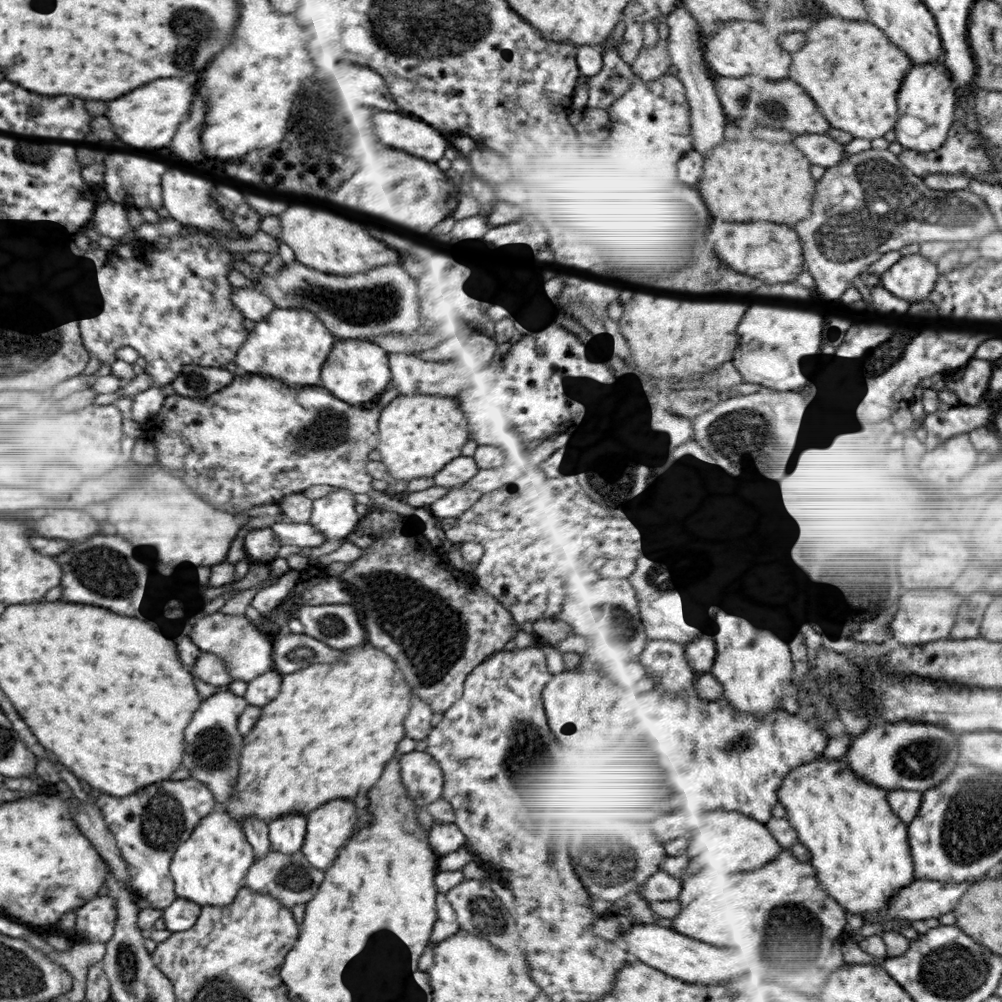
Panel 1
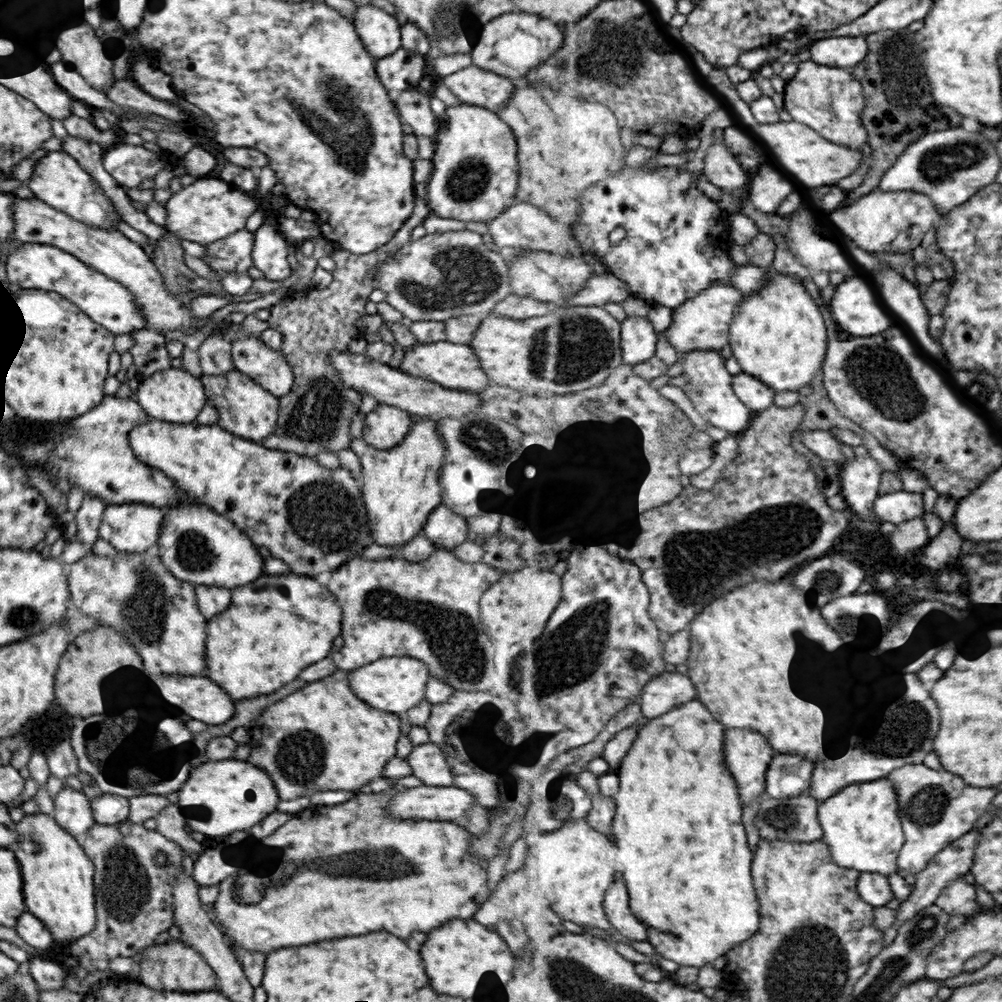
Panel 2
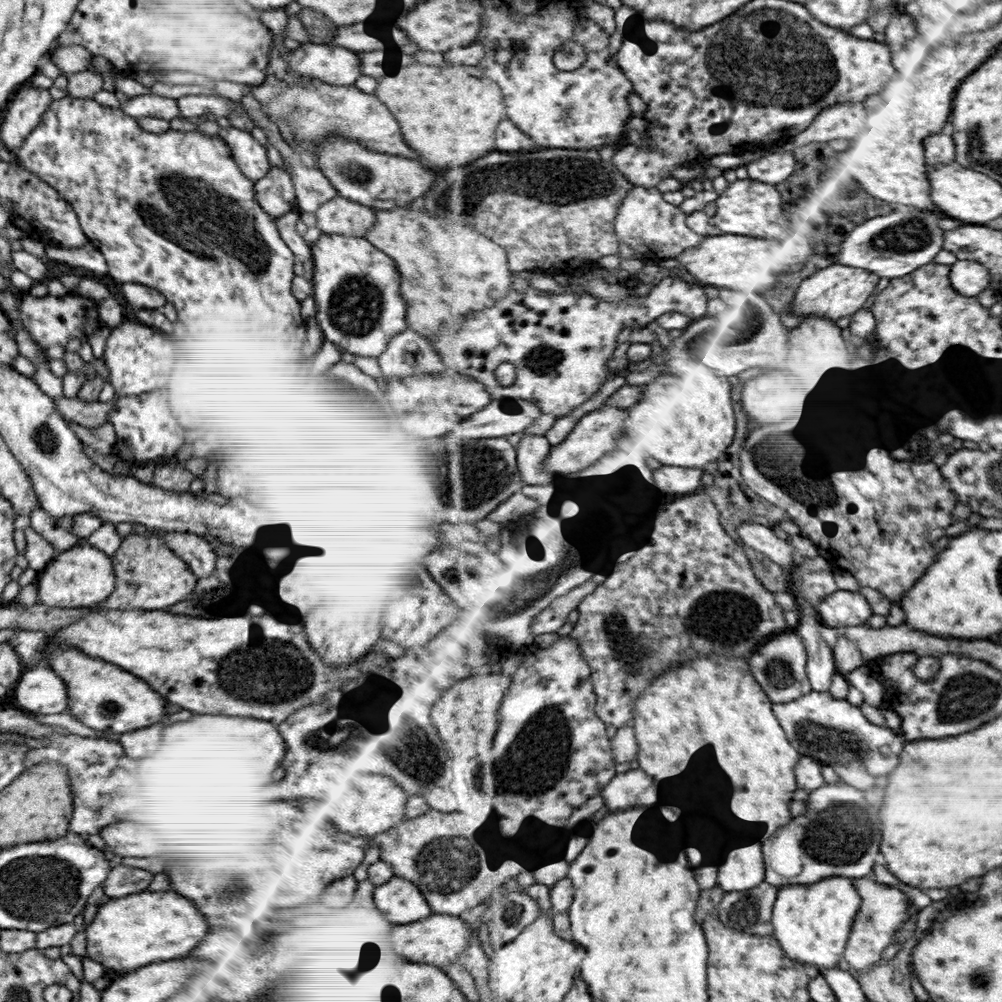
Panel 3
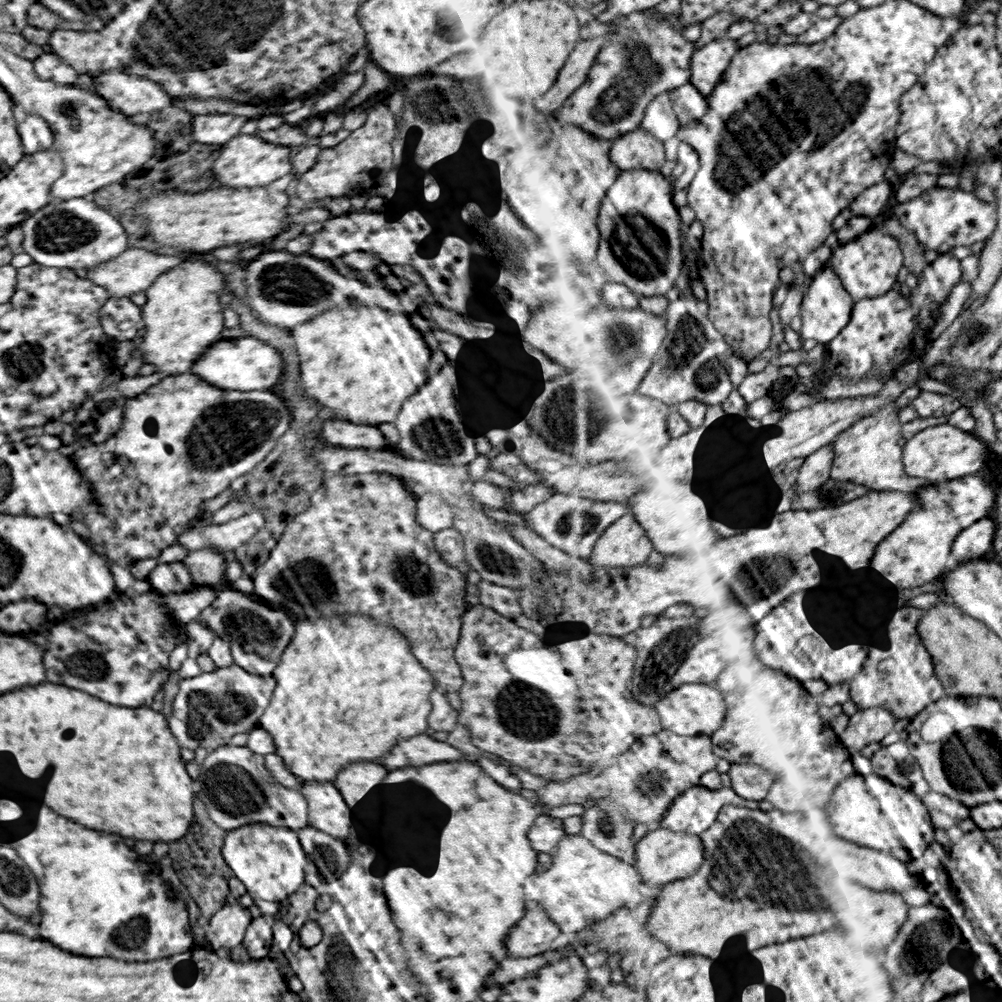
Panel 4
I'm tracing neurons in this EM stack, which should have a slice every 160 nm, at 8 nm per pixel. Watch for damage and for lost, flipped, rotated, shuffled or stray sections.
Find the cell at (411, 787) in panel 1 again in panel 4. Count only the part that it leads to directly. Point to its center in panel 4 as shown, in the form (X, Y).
(422, 750)

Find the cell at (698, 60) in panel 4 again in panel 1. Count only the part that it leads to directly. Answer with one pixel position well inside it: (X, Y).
(912, 278)

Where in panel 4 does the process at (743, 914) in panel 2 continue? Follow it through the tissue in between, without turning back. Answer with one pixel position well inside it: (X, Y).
(452, 845)

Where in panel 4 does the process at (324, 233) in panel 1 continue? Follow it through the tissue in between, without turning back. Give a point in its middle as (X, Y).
(126, 275)

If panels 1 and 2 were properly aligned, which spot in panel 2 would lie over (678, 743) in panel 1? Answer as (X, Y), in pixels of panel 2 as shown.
(436, 611)

